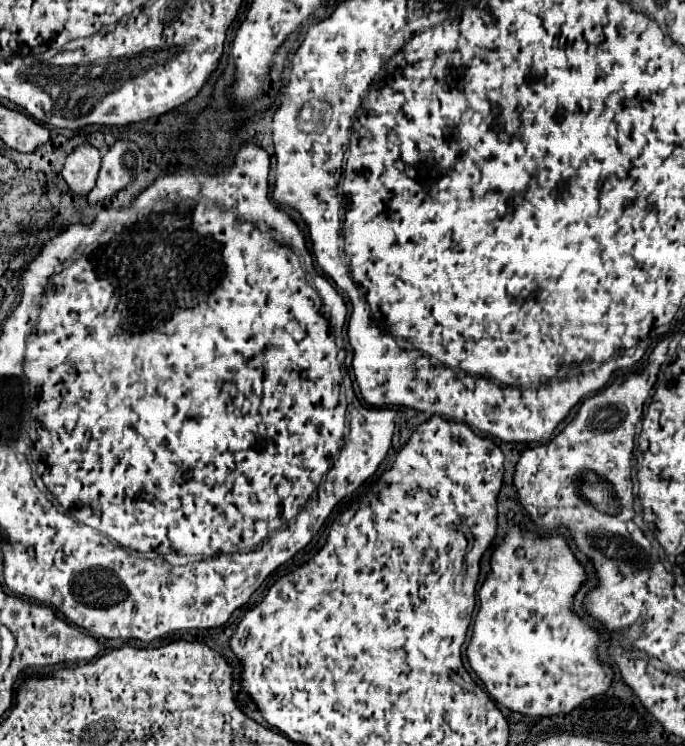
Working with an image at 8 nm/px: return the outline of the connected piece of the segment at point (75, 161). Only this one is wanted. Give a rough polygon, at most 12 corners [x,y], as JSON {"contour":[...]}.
{"contour":[[77,147],[63,165],[63,179],[77,195],[95,187],[101,153]]}

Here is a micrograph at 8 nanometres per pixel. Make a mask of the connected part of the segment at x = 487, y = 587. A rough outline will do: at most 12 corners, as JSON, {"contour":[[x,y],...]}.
{"contour":[[507,531],[467,647],[495,701],[569,713],[613,671],[563,537]]}

